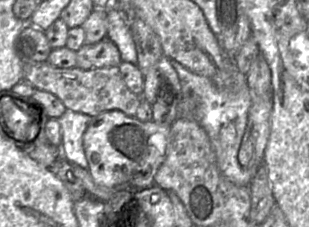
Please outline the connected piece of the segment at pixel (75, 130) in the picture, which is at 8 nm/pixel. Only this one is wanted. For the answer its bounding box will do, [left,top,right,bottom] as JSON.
[57,109,92,169]

